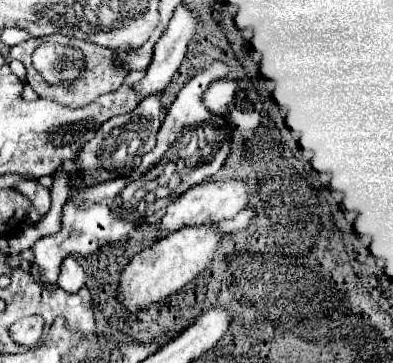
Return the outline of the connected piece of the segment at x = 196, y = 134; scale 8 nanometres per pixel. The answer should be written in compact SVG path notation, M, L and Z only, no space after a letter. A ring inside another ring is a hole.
M211 62L209 68L201 70L183 90L177 94L175 102L165 114L165 122L157 132L155 148L143 156L141 164L135 170L135 176L109 180L95 186L79 186L71 200L65 202L61 214L61 230L57 234L41 238L33 244L35 264L41 270L41 276L55 284L59 276L59 266L69 254L93 254L101 246L109 242L117 242L127 238L127 234L141 226L145 218L165 208L173 202L175 196L185 192L187 188L209 180L217 170L225 164L229 154L229 138L231 128L225 118L213 116L201 102L205 88L229 74L227 64ZM123 194L123 196L121 196ZM129 198L129 204L125 204ZM121 202L121 204L119 204Z

